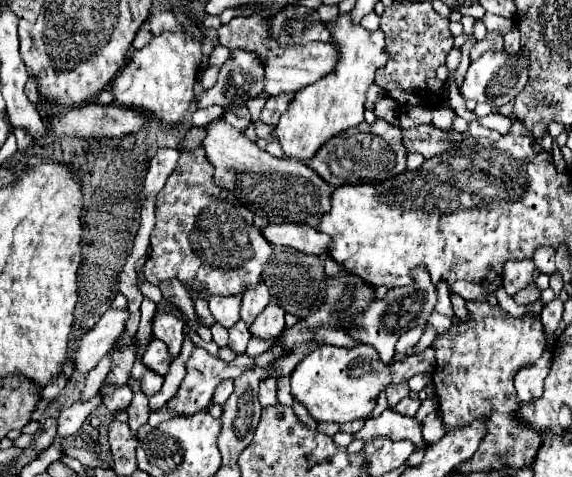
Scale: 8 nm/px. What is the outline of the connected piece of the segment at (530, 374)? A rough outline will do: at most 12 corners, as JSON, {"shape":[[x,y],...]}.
{"shape":[[551,353],[515,375],[521,403],[543,397],[543,379],[549,373]]}

